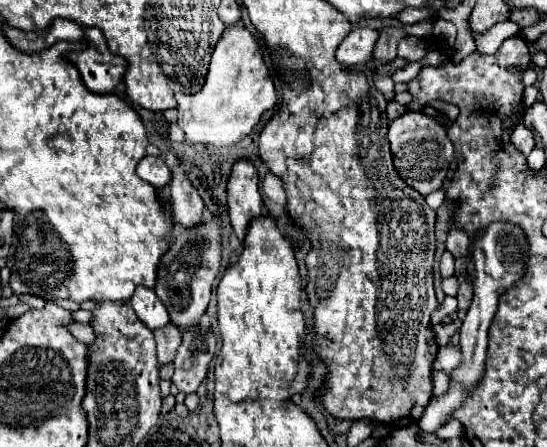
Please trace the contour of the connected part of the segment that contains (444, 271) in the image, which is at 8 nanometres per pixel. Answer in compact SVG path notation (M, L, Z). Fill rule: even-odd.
M448 250L440 258L440 274L442 274L442 278L454 276L454 256Z

